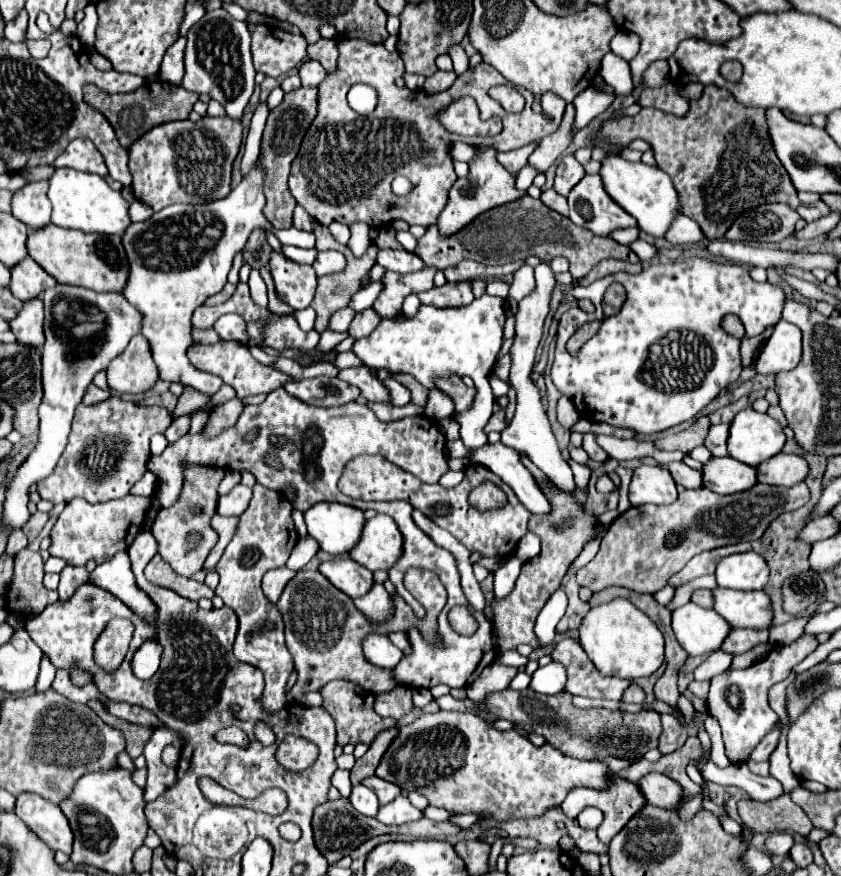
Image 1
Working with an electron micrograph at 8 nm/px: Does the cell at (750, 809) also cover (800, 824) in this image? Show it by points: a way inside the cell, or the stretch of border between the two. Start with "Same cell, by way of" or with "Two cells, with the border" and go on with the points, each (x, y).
Same cell, by way of (775, 819)

